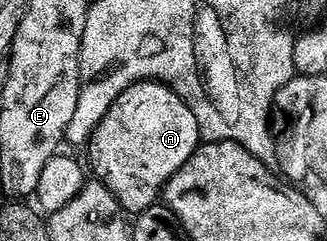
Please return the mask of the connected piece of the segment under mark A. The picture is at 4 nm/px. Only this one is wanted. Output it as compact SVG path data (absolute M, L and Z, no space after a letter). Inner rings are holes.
M157 81L132 85L108 109L104 121L91 135L89 170L103 183L118 202L130 203L134 213L147 211L163 198L174 175L198 152L204 136L192 109L171 87Z

